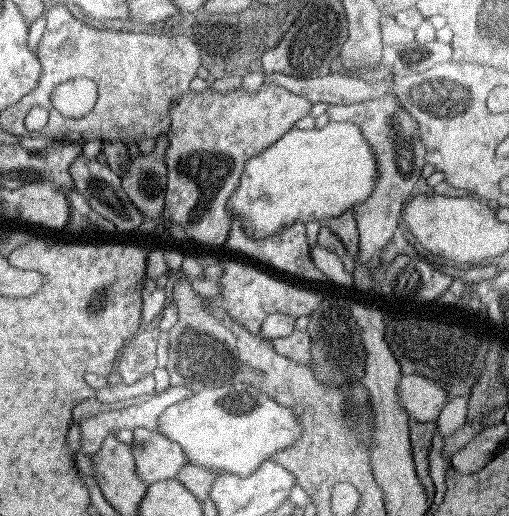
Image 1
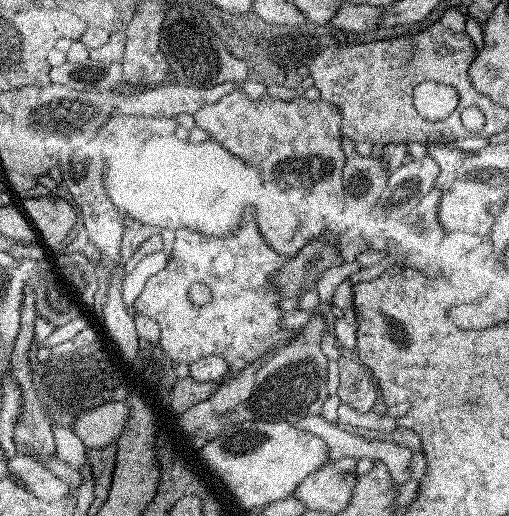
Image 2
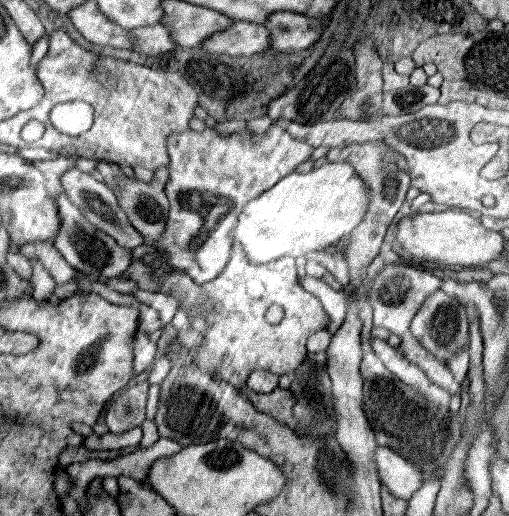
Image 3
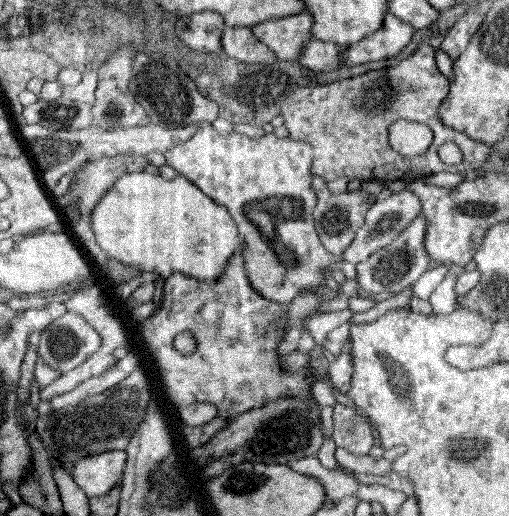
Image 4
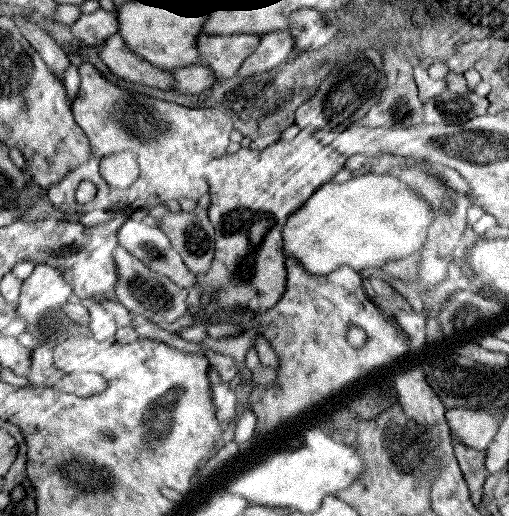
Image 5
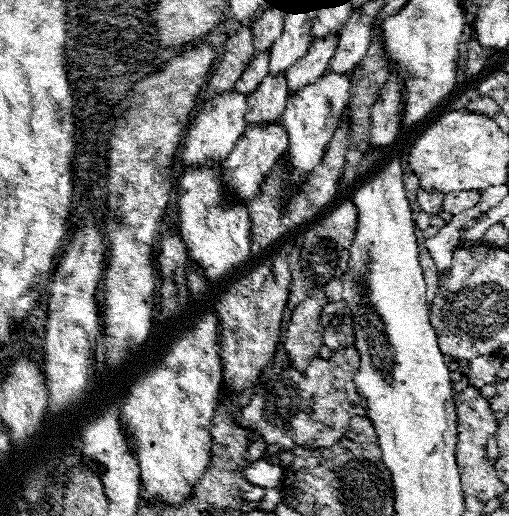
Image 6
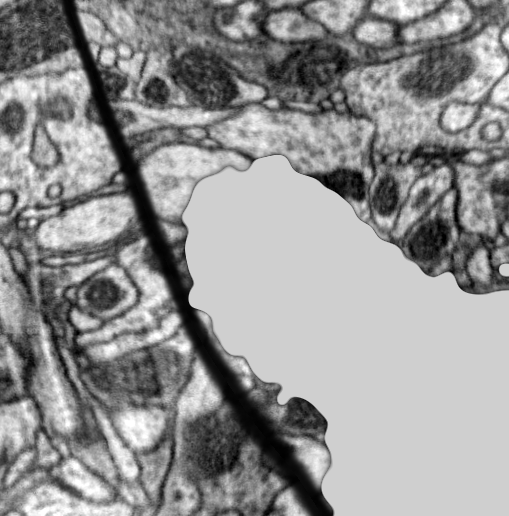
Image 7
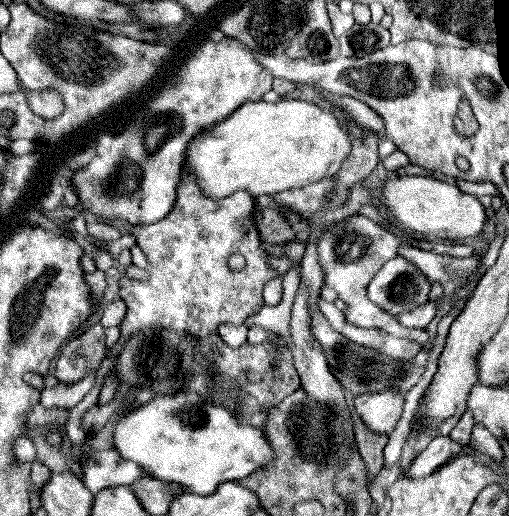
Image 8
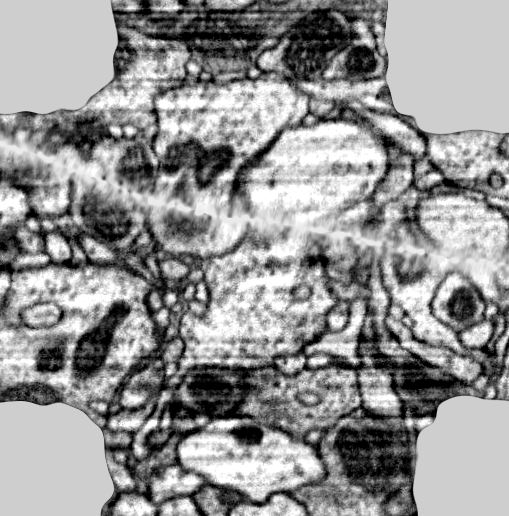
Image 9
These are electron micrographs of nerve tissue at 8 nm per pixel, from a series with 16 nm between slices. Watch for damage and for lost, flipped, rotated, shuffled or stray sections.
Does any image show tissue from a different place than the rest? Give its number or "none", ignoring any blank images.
6

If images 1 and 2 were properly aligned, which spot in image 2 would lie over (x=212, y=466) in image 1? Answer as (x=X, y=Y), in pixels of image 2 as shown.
(x=268, y=502)

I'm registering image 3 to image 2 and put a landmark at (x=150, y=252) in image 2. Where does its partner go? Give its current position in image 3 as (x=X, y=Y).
(x=317, y=275)

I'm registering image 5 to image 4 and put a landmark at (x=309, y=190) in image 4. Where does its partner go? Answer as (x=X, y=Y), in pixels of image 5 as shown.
(x=213, y=206)

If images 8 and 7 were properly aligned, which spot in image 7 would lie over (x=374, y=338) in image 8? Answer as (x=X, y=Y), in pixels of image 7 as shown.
(x=129, y=342)

